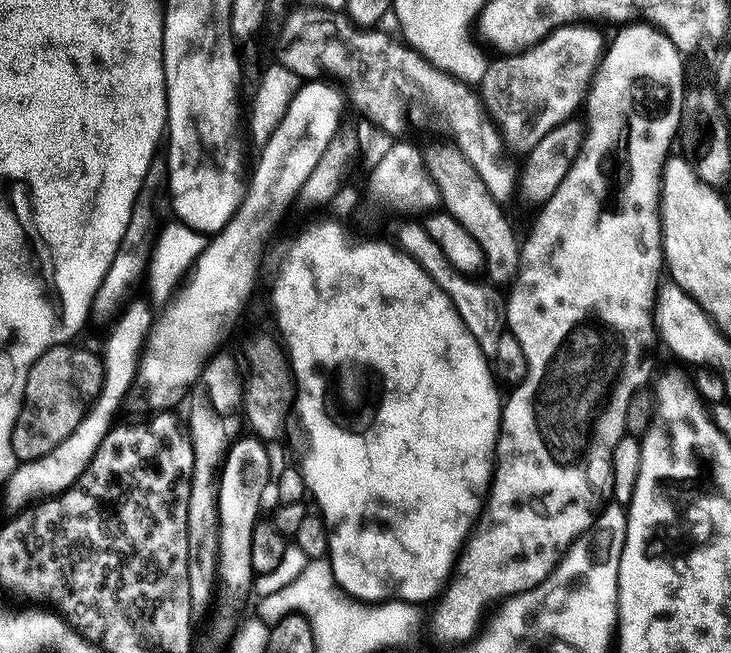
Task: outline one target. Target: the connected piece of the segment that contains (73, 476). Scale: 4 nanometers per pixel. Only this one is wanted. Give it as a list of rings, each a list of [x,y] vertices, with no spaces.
[[[136,308],[133,310],[133,312],[128,312],[129,310],[121,311],[120,315],[116,317],[114,323],[111,325],[110,331],[112,333],[108,336],[108,341],[104,344],[104,352],[102,351],[102,359],[104,361],[104,385],[102,386],[102,390],[98,394],[98,398],[95,400],[95,402],[92,404],[92,409],[88,411],[86,414],[86,418],[82,418],[82,422],[78,422],[78,430],[74,430],[74,434],[70,434],[70,438],[66,438],[66,442],[62,442],[62,446],[54,446],[54,450],[50,450],[50,454],[46,454],[42,458],[38,458],[37,460],[30,461],[28,463],[17,463],[16,469],[14,469],[13,472],[11,472],[10,475],[8,475],[8,479],[3,481],[2,488],[4,488],[4,504],[6,507],[9,508],[9,513],[12,514],[19,514],[24,511],[26,508],[31,508],[37,504],[40,503],[41,500],[47,500],[53,496],[60,495],[61,492],[65,492],[71,484],[75,482],[75,480],[84,473],[86,470],[86,466],[89,464],[90,461],[94,458],[94,454],[98,450],[98,446],[103,442],[103,440],[106,438],[106,434],[112,430],[114,426],[114,421],[112,421],[112,415],[116,412],[116,407],[120,404],[120,399],[124,396],[124,391],[127,390],[128,387],[131,386],[132,380],[134,384],[134,377],[137,375],[138,372],[138,359],[141,357],[141,350],[143,349],[144,342],[147,339],[147,334],[149,329],[152,328],[152,322],[154,319],[154,312],[151,312],[148,308]]]

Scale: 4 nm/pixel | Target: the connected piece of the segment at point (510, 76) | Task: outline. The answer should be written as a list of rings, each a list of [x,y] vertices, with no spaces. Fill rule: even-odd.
[[[565,24],[532,48],[501,55],[496,58],[500,60],[489,63],[486,74],[478,81],[478,96],[509,149],[527,154],[554,126],[573,119],[572,111],[585,103],[592,75],[606,51],[606,40],[596,28],[599,27]]]

